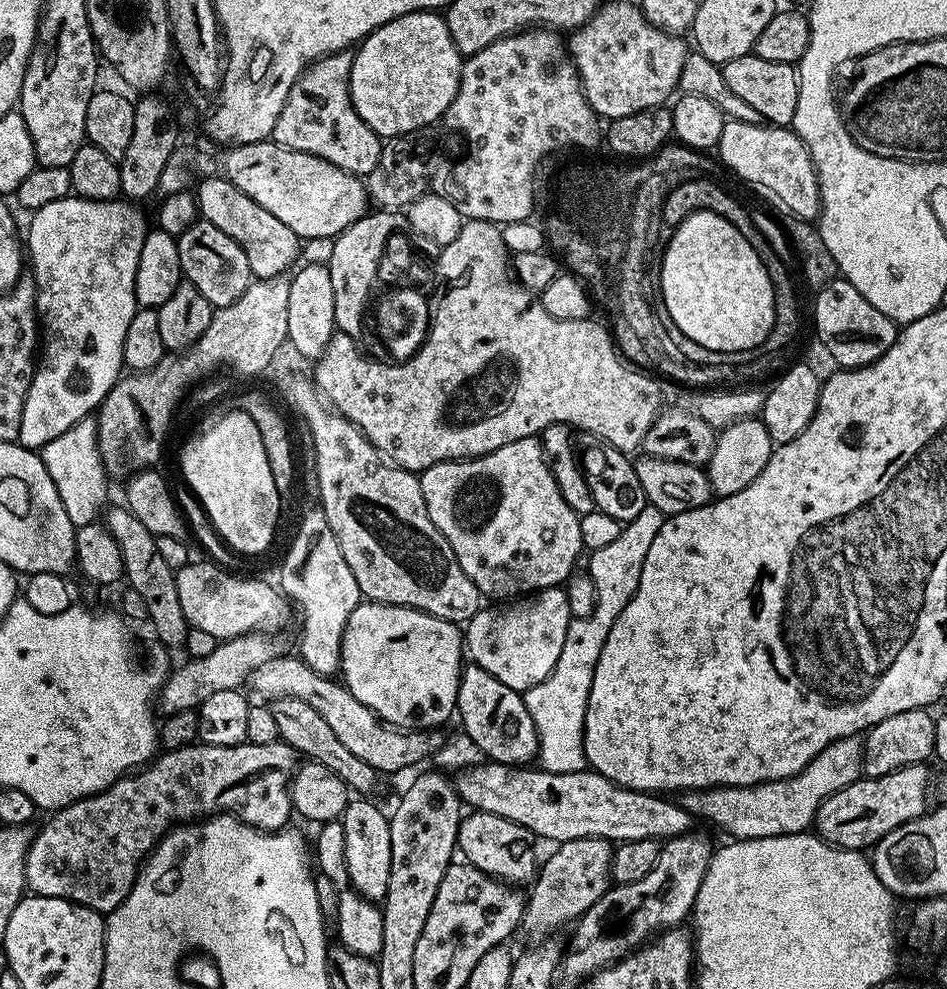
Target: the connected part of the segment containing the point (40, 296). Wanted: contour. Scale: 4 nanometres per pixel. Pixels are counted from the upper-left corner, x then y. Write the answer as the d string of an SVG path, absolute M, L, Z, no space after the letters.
M69 194L58 202L49 202L47 206L35 209L40 215L40 248L36 248L36 256L30 261L31 275L36 282L36 314L42 325L42 355L39 357L36 373L32 376L30 390L22 406L22 426L20 427L19 444L24 448L41 450L58 434L65 434L80 419L91 417L99 409L106 394L121 379L124 368L122 342L126 342L126 330L138 310L136 303L136 276L128 276L128 268L116 268L116 220L120 216L112 216L112 200L83 200L82 197Z

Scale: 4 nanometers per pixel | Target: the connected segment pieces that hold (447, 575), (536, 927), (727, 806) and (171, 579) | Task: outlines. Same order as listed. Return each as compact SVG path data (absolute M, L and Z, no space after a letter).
M296 376L293 380L286 381L284 384L284 396L288 399L289 406L308 423L308 432L312 435L312 448L316 451L316 484L320 487L318 504L319 507L324 509L326 522L330 526L330 530L334 530L334 538L338 538L338 546L342 546L342 558L346 558L346 566L350 566L350 570L354 574L354 582L358 582L361 597L378 604L397 604L407 608L417 608L431 616L449 620L451 624L457 626L469 621L482 608L480 591L478 586L474 586L474 582L470 582L470 578L466 578L466 570L462 570L462 566L458 566L458 558L454 554L454 550L450 550L450 542L446 542L442 530L438 530L438 526L434 526L434 522L430 522L430 514L426 510L426 498L422 498L419 475L414 472L408 472L404 468L398 468L391 462L385 462L380 453L376 451L375 446L364 437L362 430L358 426L354 426L339 412L326 406L315 383L309 377L307 380L304 376Z
M578 838L577 840L561 840L555 845L552 857L539 865L535 880L530 885L524 905L524 916L520 919L519 931L529 936L529 941L539 942L556 934L563 924L571 925L580 919L584 912L592 906L609 890L614 844L611 840L602 838Z
M859 735L847 736L844 740L836 740L828 744L803 768L796 776L785 780L775 780L765 784L755 784L745 788L692 788L689 792L679 793L678 802L693 818L705 816L716 828L729 832L729 837L737 840L753 840L754 838L774 838L789 836L799 832L808 832L816 819L816 808L830 794L842 790L850 781L859 780L862 776L862 740Z
M124 506L111 508L107 509L109 512L106 526L118 542L120 553L124 555L123 579L126 581L127 587L133 588L142 597L142 602L146 602L148 620L150 625L152 624L153 630L156 631L157 638L165 644L163 647L165 649L183 649L190 625L184 617L184 611L180 605L174 569L166 566L162 554L158 554L156 537L150 530L146 530L146 526L142 526L142 522L138 522L134 513L128 511L127 507Z

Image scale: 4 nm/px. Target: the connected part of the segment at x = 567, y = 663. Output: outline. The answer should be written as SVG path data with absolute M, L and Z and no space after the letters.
M648 503L642 514L623 525L613 540L606 541L601 548L591 549L586 575L592 579L596 591L593 612L588 617L570 620L562 654L549 676L522 693L526 710L530 710L530 718L534 720L534 730L538 736L538 764L543 771L554 774L585 771L583 720L586 718L594 666L598 666L602 646L606 646L606 638L618 614L626 610L626 602L630 602L638 590L638 582L642 578L642 562L646 562L646 553L654 542L654 534L662 530L665 519L662 510Z

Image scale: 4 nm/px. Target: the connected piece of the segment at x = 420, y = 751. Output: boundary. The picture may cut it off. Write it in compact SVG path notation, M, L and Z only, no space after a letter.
M281 654L252 672L250 685L260 695L257 697L268 702L281 698L306 702L306 706L312 706L318 710L318 714L322 714L322 718L326 718L338 742L342 742L342 746L346 746L354 758L362 758L366 766L374 766L376 773L400 772L423 760L431 761L432 756L444 745L446 736L443 731L394 728L380 719L374 710L370 710L370 706L358 702L358 698L354 698L354 694L350 694L350 690L339 679L322 676L310 670L303 660L292 656Z

